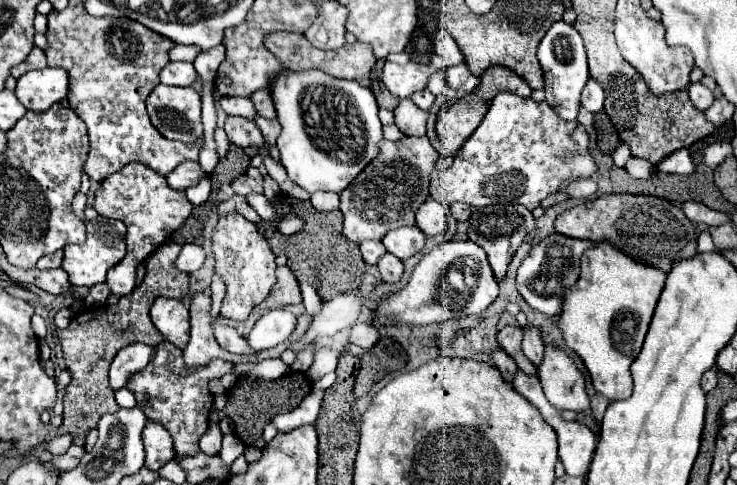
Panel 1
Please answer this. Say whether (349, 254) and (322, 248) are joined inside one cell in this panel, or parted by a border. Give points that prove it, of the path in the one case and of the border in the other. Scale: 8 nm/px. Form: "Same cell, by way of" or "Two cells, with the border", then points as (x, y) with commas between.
Same cell, by way of (336, 249)

